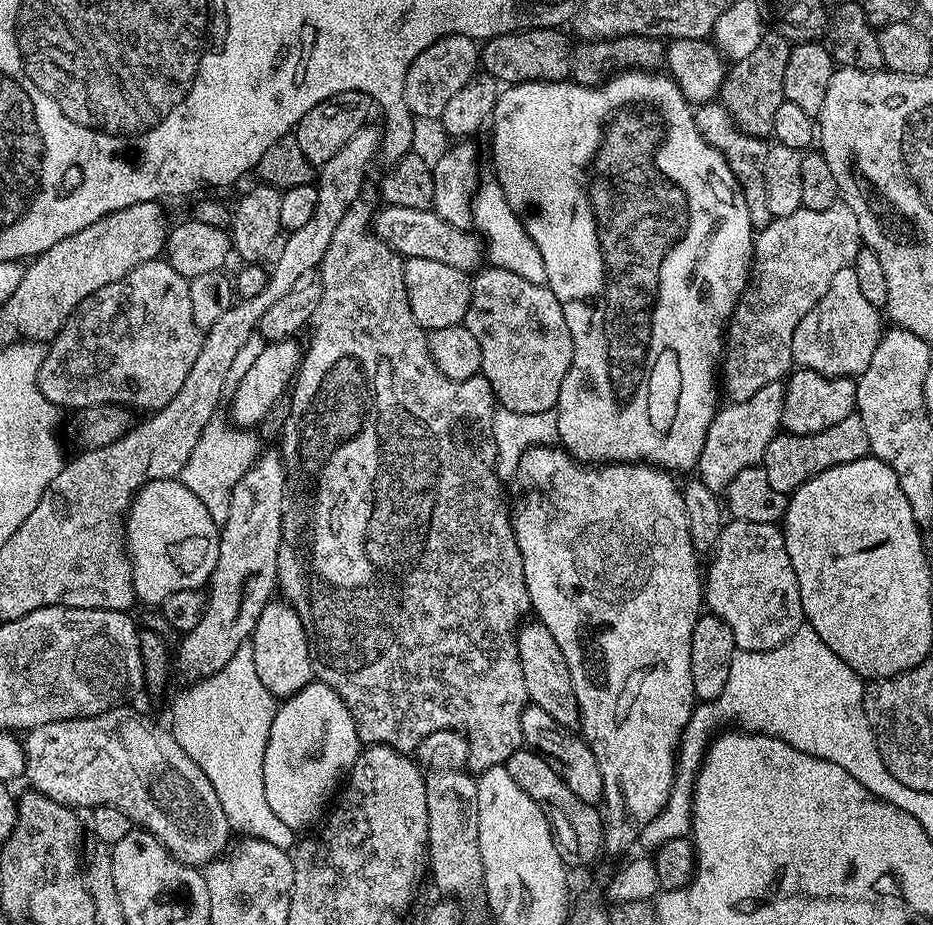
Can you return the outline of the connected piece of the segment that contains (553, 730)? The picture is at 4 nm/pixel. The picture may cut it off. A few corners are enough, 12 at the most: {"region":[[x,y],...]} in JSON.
{"region":[[542,706],[522,710],[523,747],[582,802],[603,801],[602,770],[583,735]]}

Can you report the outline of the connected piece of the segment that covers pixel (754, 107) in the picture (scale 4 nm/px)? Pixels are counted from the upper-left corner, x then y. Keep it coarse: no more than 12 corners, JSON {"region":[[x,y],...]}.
{"region":[[768,30],[727,69],[718,102],[746,134],[772,136],[793,45]]}

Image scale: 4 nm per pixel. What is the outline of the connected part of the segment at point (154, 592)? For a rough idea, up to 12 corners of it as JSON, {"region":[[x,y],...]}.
{"region":[[179,478],[150,480],[124,539],[137,601],[203,589],[221,529]]}

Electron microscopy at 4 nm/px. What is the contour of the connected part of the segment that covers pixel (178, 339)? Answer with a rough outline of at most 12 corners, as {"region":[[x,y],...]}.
{"region":[[164,258],[94,290],[47,345],[61,410],[157,412],[204,332]]}

